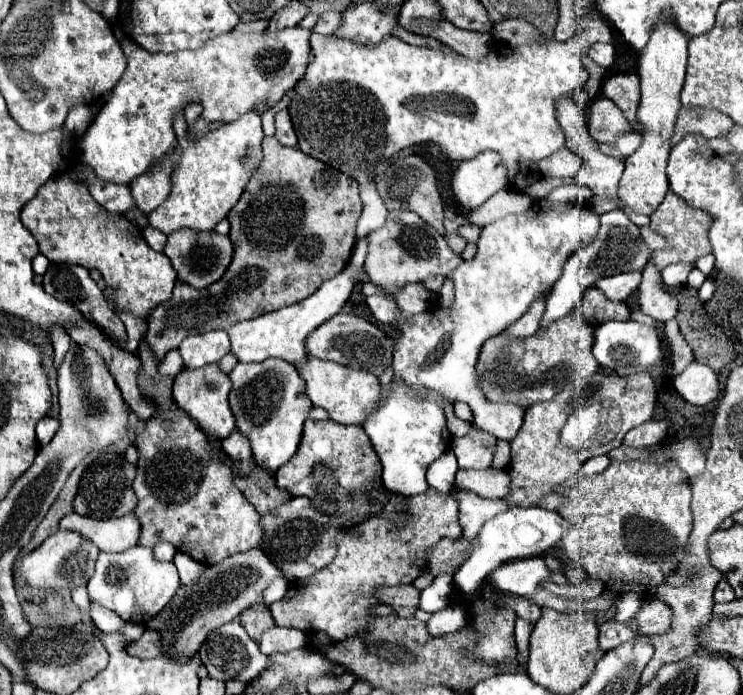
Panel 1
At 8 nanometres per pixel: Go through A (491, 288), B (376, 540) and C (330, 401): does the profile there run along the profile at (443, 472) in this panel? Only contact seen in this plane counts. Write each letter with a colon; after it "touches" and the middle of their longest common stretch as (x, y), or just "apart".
A: touches (429, 466)
B: touches (441, 492)
C: apart

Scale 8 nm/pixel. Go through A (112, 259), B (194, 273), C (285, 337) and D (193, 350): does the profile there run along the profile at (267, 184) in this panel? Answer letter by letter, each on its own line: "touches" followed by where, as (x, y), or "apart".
A: touches (163, 301)
B: touches (216, 280)
C: touches (288, 304)
D: touches (200, 334)

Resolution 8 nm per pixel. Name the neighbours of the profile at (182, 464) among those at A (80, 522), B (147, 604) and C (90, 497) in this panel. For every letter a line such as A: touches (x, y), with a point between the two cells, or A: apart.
A: touches (139, 526)
B: touches (145, 546)
C: touches (134, 490)

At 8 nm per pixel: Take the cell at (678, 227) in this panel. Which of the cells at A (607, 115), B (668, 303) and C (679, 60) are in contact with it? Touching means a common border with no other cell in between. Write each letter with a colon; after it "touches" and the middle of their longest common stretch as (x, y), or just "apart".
A: apart
B: touches (655, 263)
C: touches (661, 203)

